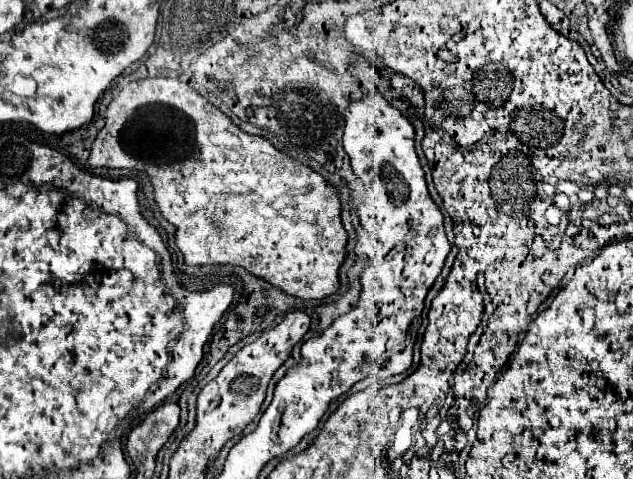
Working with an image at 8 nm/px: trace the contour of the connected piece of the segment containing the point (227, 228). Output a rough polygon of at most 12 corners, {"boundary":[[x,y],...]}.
{"boundary":[[173,77],[91,167],[145,169],[185,265],[339,289],[341,201]]}

